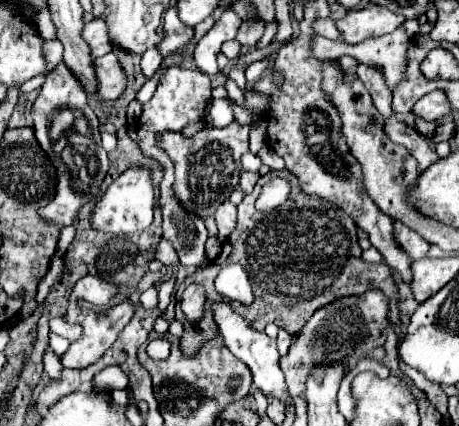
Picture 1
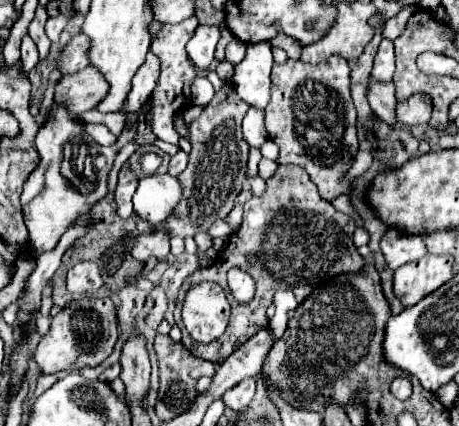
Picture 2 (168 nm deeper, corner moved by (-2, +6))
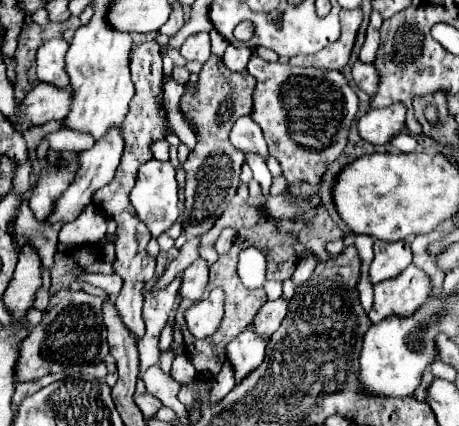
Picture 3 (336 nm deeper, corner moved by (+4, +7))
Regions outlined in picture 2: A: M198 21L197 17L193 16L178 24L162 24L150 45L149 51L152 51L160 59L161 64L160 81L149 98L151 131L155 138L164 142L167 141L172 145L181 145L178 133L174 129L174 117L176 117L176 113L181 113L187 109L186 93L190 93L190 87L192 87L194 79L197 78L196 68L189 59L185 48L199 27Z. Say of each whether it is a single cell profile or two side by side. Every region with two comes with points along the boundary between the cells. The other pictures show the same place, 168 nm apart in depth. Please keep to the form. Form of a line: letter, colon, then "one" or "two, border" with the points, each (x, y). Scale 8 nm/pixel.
A: one

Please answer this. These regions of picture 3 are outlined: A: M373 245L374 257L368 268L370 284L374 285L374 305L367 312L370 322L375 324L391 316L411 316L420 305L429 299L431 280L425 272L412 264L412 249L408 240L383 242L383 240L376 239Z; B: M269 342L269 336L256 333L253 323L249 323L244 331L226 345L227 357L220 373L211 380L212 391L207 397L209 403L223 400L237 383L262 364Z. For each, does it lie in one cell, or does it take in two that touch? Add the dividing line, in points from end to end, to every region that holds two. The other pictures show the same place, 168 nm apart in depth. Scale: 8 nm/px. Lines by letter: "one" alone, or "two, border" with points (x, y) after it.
A: two, border (411, 263), (397, 275), (384, 279), (374, 285)
B: two, border (226, 357), (230, 360), (234, 379), (237, 382)

